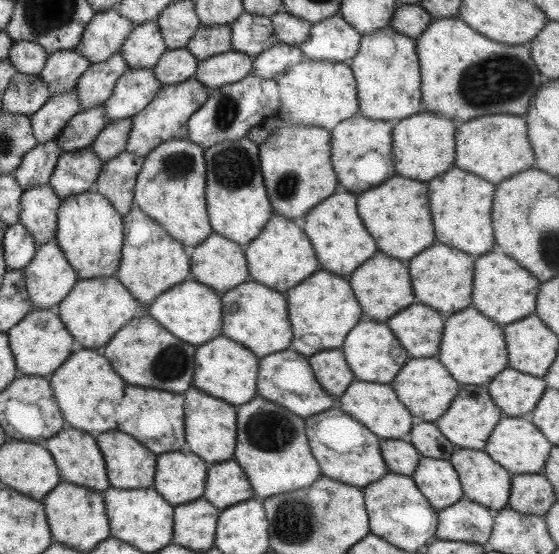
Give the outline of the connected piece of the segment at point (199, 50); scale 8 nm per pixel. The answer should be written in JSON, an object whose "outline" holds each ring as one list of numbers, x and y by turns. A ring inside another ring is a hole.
{"outline":[[200,25,195,34,185,43,187,50,198,62,215,54,232,51,230,45,230,26]]}

